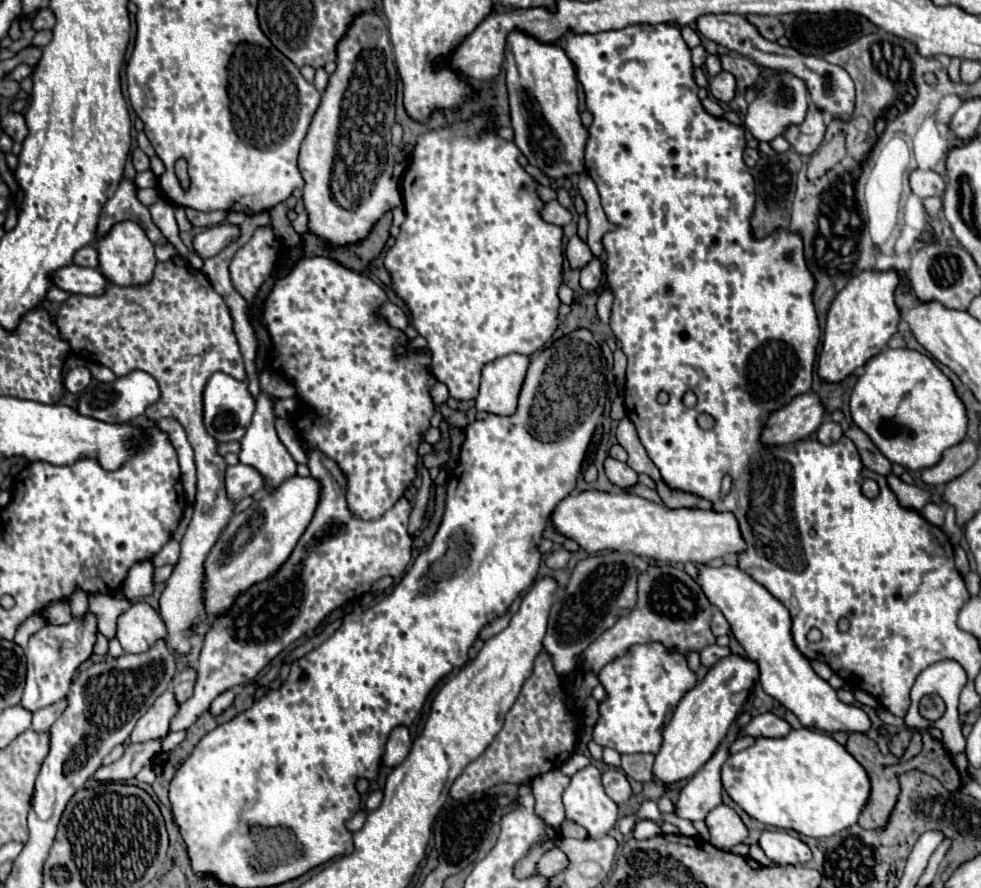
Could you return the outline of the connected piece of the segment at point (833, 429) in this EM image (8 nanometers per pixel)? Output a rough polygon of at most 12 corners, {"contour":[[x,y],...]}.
{"contour":[[831,419],[819,427],[817,439],[825,445],[839,441],[841,425]]}

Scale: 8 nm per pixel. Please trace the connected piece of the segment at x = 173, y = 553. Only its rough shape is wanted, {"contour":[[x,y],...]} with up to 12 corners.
{"contour":[[167,541],[151,557],[153,567],[175,565],[179,559],[179,543]]}

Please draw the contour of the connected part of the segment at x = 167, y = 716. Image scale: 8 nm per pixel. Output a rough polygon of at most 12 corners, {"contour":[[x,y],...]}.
{"contour":[[171,691],[159,695],[135,723],[131,743],[167,735],[179,705]]}

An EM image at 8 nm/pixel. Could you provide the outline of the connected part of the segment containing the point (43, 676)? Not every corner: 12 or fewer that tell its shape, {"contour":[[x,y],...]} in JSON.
{"contour":[[91,611],[47,623],[25,649],[21,705],[31,713],[63,699],[91,657]]}

